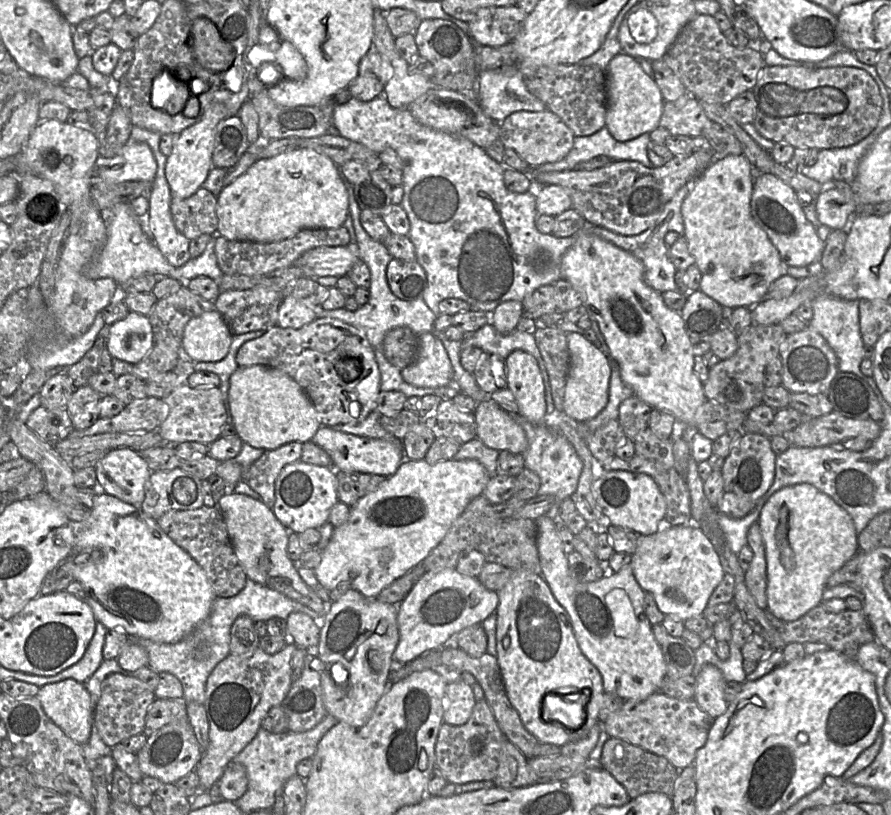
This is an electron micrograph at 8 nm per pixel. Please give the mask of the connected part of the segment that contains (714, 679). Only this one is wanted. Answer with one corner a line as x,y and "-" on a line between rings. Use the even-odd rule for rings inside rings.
712,664
705,665
695,680
695,701
704,712
716,719
729,704
724,696
727,681
721,670

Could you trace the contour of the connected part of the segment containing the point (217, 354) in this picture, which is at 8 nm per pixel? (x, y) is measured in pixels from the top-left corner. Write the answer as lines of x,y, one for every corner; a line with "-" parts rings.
215,309
187,323
182,349
195,361
217,362
228,354
232,337
227,324

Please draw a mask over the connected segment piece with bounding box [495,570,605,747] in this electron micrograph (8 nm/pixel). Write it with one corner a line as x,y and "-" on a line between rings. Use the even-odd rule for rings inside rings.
513,570
513,574
512,574
510,580
506,583
506,585
505,585
501,590
498,591
498,598
499,598
499,604
498,604
498,607
497,607
496,611
495,611
495,615
496,615
496,618
497,618
497,621
496,621
496,649
497,649
496,658
497,658
498,665
499,665
500,671
501,671
501,676
502,676
502,680
503,680
503,684
504,684
504,688
505,688
505,691
506,691
506,694
507,694
507,697
508,697
510,703
512,704
512,706
514,707
514,709
518,712
519,717
520,717
520,719
521,719
521,722
522,722
522,724
524,725
524,727
527,729
527,731
528,731
531,735
533,735
533,736
538,740
539,743
543,743
543,744
553,744
553,745
559,746
559,747
562,747
563,745
565,745
566,743
568,743
568,742
570,742
570,741
578,740
578,739
580,739
580,738
585,737
585,736
588,734
588,732
590,731
590,729
591,729
594,725
600,725
600,733
601,733
601,731
602,731
602,726
601,726
601,724
600,724
600,721
599,721
599,718
598,718
598,717
599,717
599,710
600,710
601,705
602,705
603,695
604,695
604,693
605,693
604,688
603,688
603,680
602,680
601,674
600,674
600,672
597,670
597,668
596,668
593,664
591,664
590,661
589,661
589,660
583,655
583,653
581,652
581,650
580,650
580,648
579,648
579,646
578,646
578,643
577,643
577,641
576,641
576,638
575,638
573,629
572,629
572,624
571,624
570,618
569,618
567,612
565,611
565,609
557,602
557,600
555,599
555,597
553,596
553,593
551,592
551,590
550,590
550,588
549,588
547,582
545,581
545,579
544,579
541,575
532,573
532,572
530,572
530,571
526,571
526,570
-
549,693
554,693
555,696
566,696
566,694
571,695
571,694
575,693
575,696
577,696
577,697
575,697
574,699
577,698
578,703
579,703
579,699
580,699
580,700
582,699
581,702
582,702
582,704
584,704
584,705
583,705
583,712
584,712
584,710
585,710
585,721
587,721
587,719
589,718
589,713
590,713
590,702
591,702
592,698
597,698
597,699
598,699
599,706
598,706
598,708
597,708
597,711
596,711
596,714
595,714
595,718
594,718
594,721
593,721
591,727
590,727
590,728
586,728
586,723
585,723
585,724
584,724
583,726
581,726
578,730
569,731
569,730
567,730
566,728
563,728
563,727
560,727
559,725
556,725
553,721
551,721
551,720
549,720
549,719
545,719
545,720
544,720
544,719
542,718
542,714
541,714
542,701
543,701
544,696
547,695
547,694
549,694

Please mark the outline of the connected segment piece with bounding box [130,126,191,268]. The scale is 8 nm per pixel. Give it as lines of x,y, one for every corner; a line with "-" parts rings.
135,126
133,127
130,133
130,141
144,142
149,145
157,162
157,172
155,179
152,183
151,193
148,198
150,214
149,226
150,231
152,233
152,240
154,241
155,245
159,248
167,262
173,267
179,268
191,259
189,253
190,240
176,229
172,219
170,206
173,196
165,175
165,165
167,157
160,151
160,138
161,134
157,132
151,132

